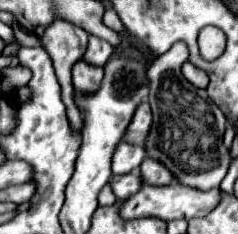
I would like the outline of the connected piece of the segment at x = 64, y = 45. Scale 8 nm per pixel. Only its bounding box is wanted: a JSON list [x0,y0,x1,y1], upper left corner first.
[39,19,89,133]

